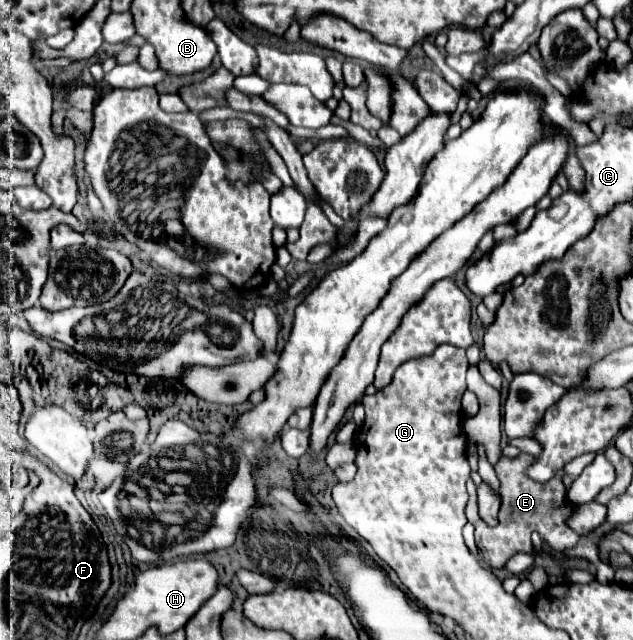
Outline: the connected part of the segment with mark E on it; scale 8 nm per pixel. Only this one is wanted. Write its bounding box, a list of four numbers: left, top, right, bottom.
[466,452,578,568]

